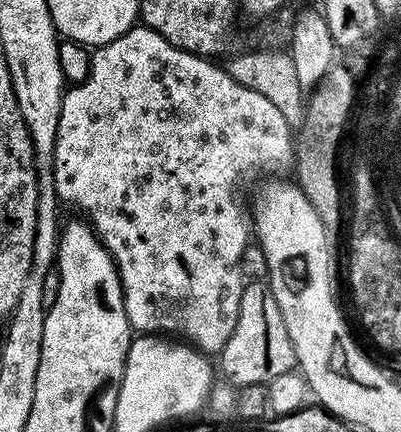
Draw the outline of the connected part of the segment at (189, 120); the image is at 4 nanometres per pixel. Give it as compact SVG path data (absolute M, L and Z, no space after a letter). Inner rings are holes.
M136 25L130 27L121 37L104 47L96 47L99 59L90 56L90 62L95 64L95 75L90 72L84 82L87 87L83 91L75 90L75 95L67 101L67 111L71 115L63 116L63 127L71 127L71 119L75 119L75 107L91 107L91 115L79 115L79 119L91 119L91 127L83 127L83 131L57 131L55 142L55 194L64 204L72 203L79 211L84 211L91 224L91 230L99 236L105 249L115 259L115 264L123 286L125 313L131 322L131 330L135 333L174 333L193 344L204 353L219 353L229 341L234 327L237 325L239 306L245 284L244 277L239 276L239 254L247 247L247 238L253 235L253 223L249 211L243 208L243 199L239 196L239 184L250 178L255 179L261 171L283 171L295 163L295 141L293 130L286 123L277 106L268 98L238 84L233 77L227 75L222 66L215 64L210 58L194 55L183 51L180 47L172 47L171 42L152 27ZM119 51L135 51L135 60L130 63Z

